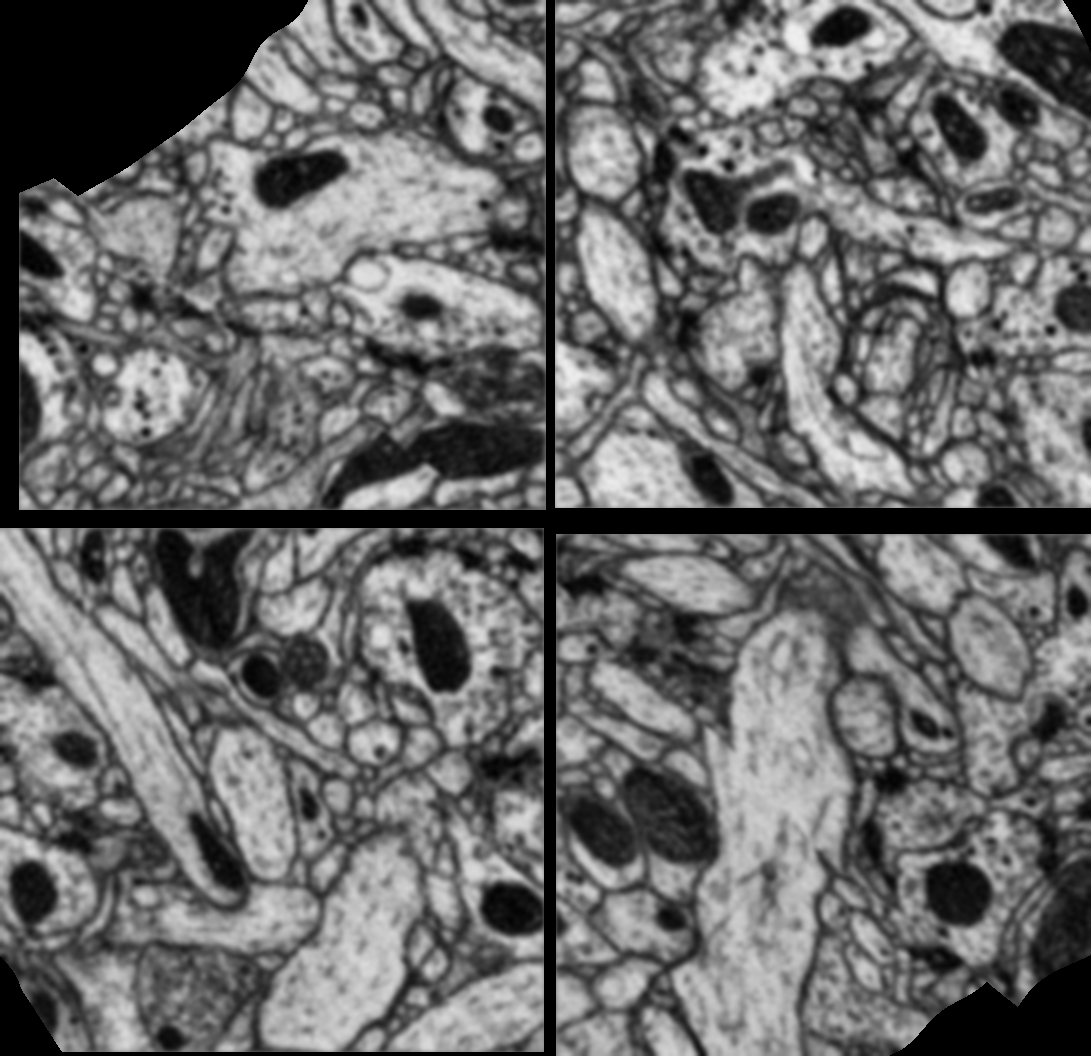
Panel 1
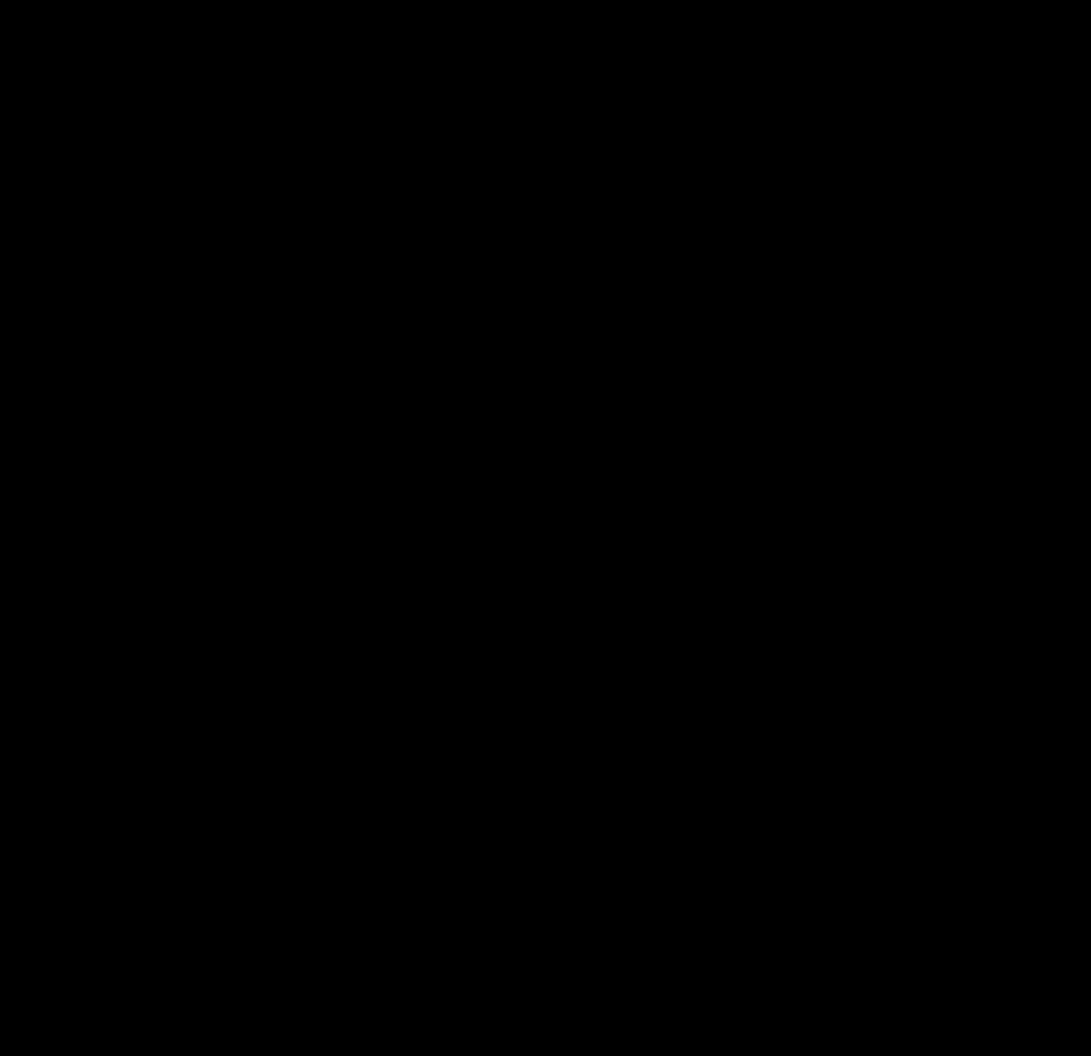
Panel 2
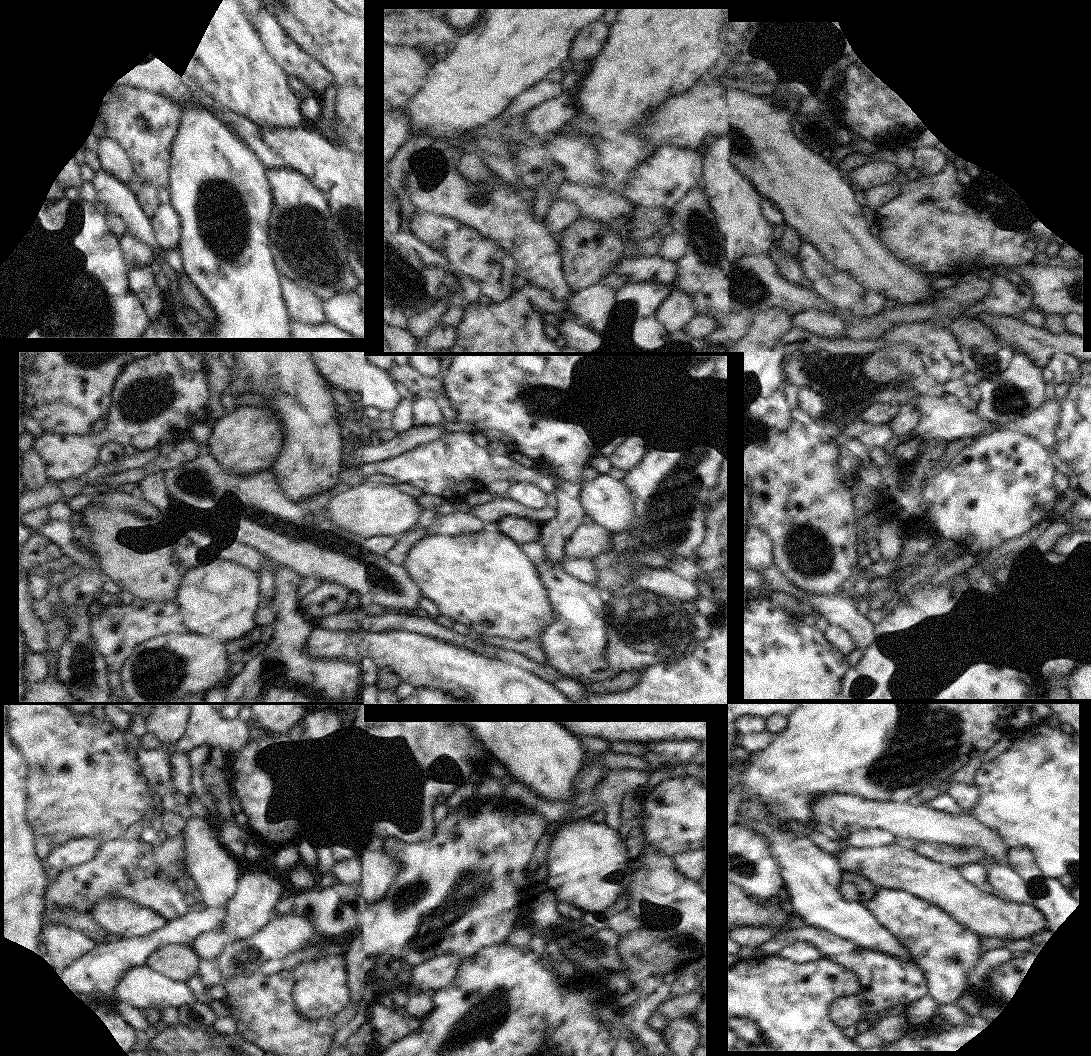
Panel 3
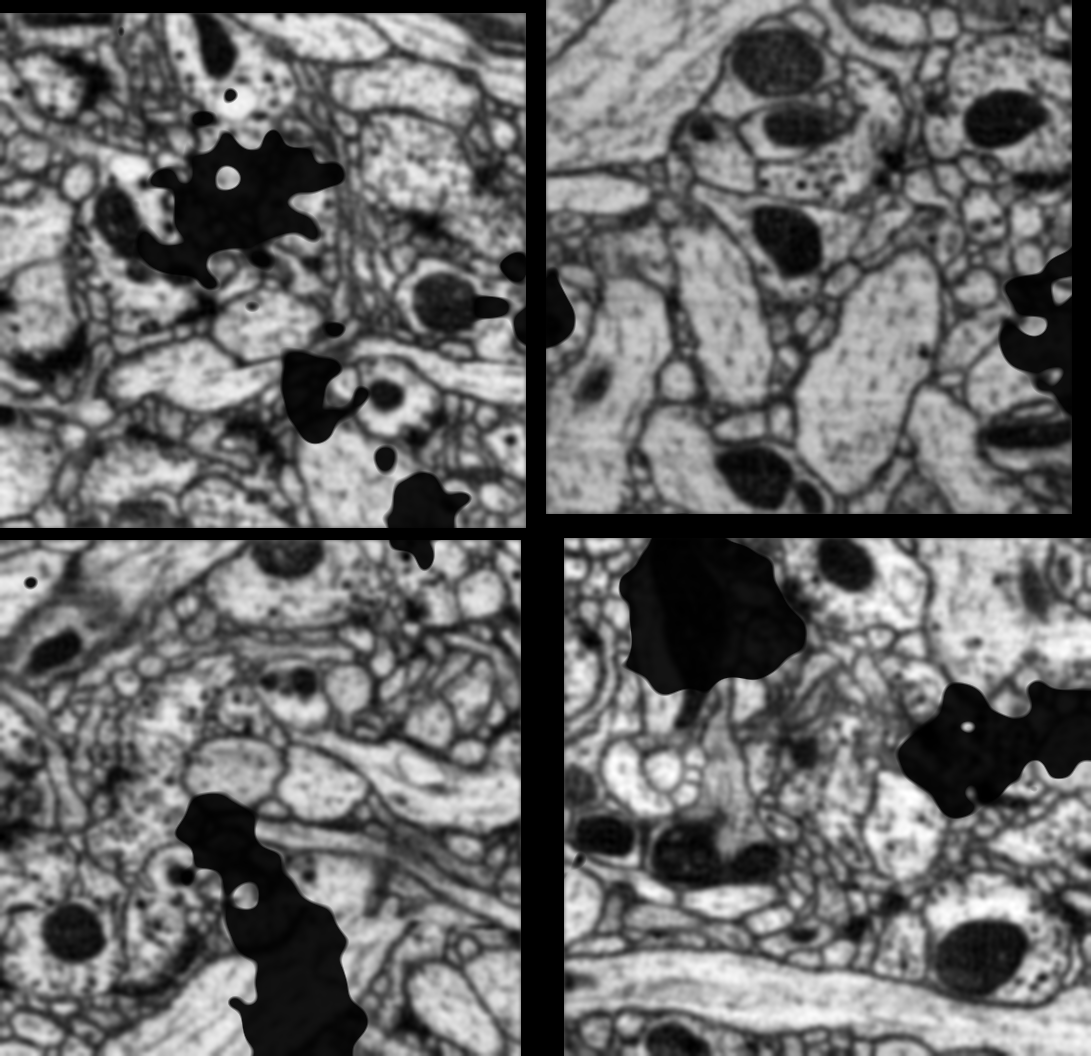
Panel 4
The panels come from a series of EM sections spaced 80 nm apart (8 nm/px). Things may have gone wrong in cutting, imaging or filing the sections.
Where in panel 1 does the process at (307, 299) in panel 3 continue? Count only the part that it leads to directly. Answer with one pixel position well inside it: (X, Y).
(686, 763)

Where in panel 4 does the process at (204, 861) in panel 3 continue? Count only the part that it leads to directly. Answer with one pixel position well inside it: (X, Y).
(483, 594)

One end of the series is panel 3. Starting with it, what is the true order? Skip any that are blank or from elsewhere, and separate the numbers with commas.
3, 1, 4

